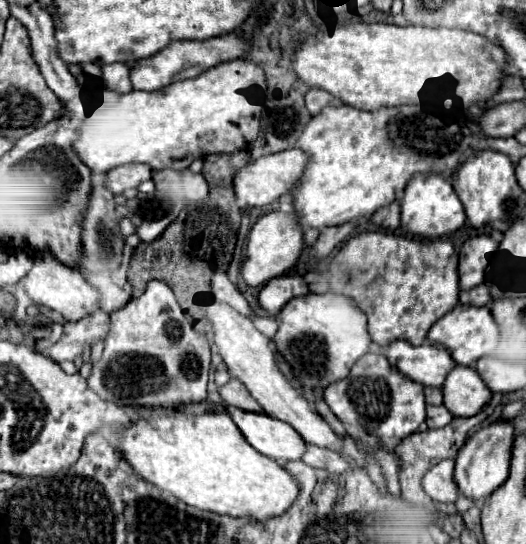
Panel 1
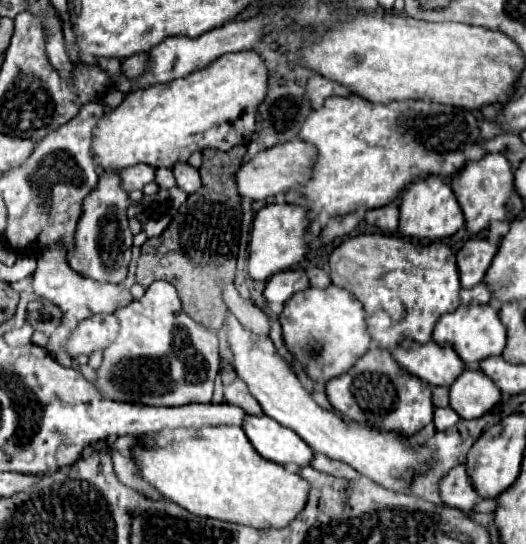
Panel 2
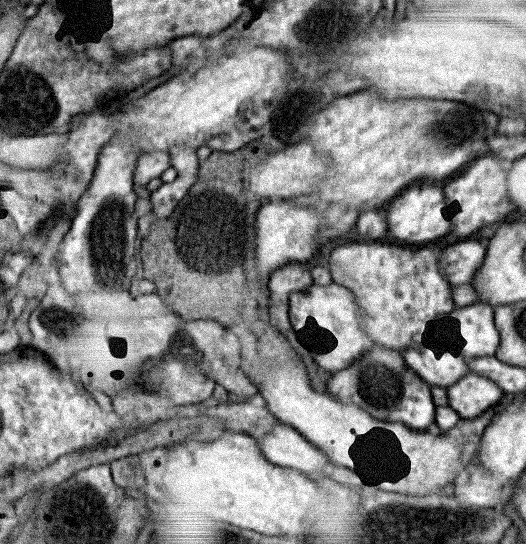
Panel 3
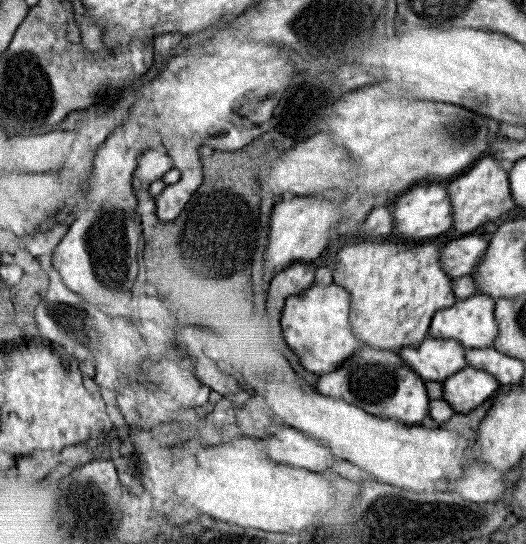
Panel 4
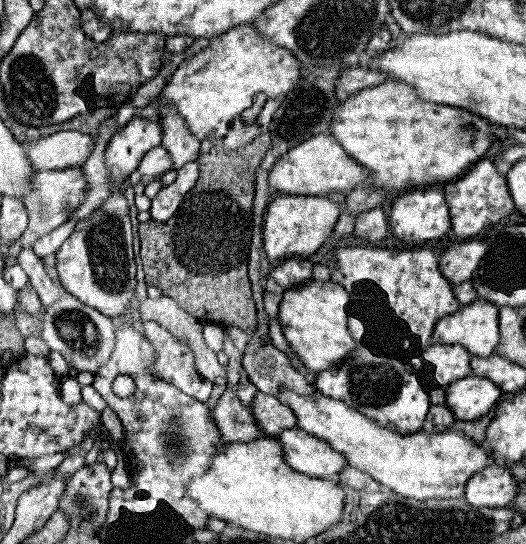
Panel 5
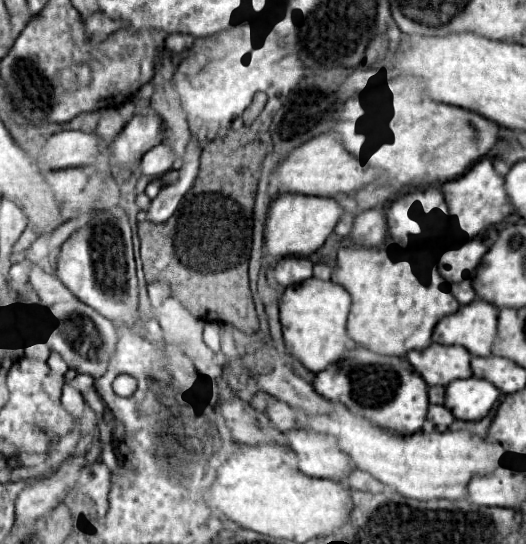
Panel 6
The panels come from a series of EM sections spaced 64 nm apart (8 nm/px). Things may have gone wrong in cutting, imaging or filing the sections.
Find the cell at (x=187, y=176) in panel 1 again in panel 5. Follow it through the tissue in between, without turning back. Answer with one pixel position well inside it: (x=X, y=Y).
(x=183, y=147)

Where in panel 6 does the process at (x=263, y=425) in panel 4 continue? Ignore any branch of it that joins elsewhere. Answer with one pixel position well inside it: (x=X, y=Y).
(x=288, y=419)

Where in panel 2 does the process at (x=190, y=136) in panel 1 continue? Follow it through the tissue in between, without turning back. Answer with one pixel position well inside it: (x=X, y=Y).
(x=216, y=109)

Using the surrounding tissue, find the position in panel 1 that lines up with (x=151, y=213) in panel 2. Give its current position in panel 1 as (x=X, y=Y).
(x=148, y=211)

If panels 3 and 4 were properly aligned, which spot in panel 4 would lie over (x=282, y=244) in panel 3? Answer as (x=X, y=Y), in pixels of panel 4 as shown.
(x=290, y=244)

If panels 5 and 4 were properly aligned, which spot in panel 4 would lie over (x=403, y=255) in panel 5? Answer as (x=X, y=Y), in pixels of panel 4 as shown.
(x=403, y=253)

